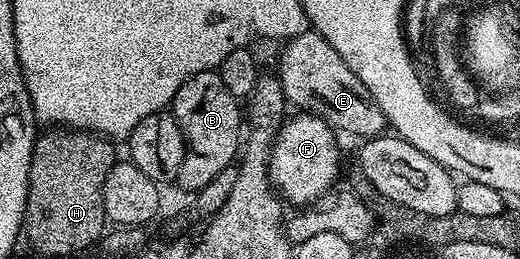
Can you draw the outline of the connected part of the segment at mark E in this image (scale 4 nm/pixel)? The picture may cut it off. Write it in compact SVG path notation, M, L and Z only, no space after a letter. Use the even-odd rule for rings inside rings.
M306 31L289 38L281 49L281 86L285 100L290 106L298 105L298 110L321 117L335 131L341 129L353 137L370 139L386 132L387 122L379 103L367 91L363 79L339 59L339 51L323 39L316 31Z

